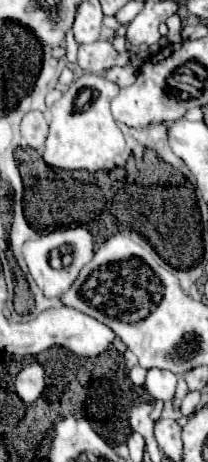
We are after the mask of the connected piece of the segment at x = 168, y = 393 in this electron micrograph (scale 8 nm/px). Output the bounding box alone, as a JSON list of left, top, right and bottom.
[143,369,177,401]

